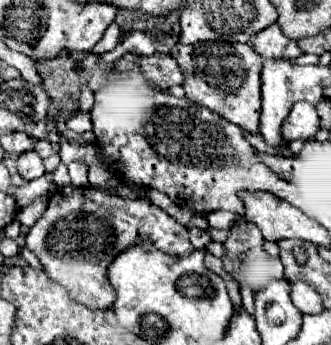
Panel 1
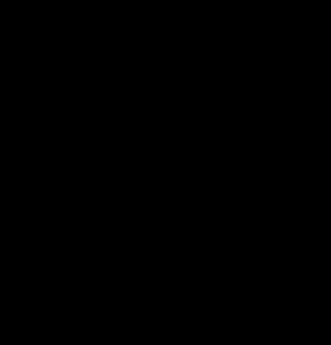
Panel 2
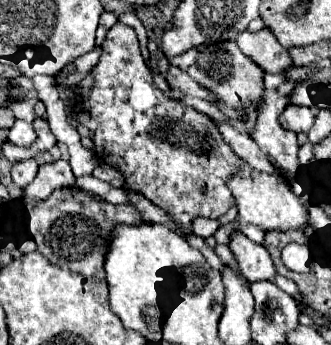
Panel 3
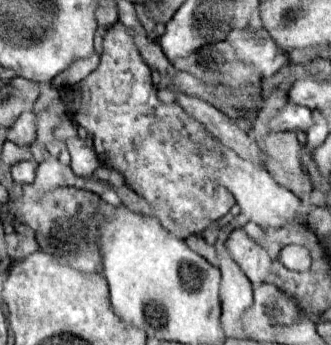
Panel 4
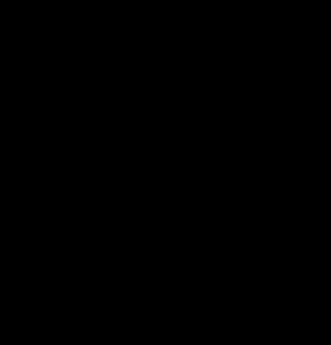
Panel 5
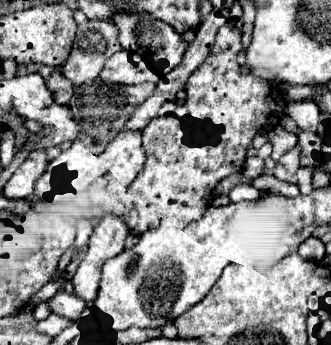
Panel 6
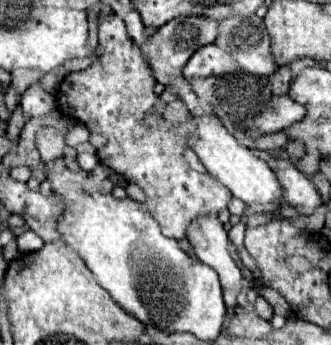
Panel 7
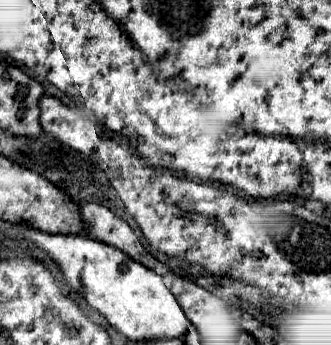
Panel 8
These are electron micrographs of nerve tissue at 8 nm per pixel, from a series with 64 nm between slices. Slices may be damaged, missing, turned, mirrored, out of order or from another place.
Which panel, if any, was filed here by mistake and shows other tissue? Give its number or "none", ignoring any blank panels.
8

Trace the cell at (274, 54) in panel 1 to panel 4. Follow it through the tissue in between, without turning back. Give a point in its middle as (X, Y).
(255, 46)

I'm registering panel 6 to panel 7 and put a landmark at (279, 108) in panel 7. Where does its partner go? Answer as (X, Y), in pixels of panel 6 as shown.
(61, 115)

